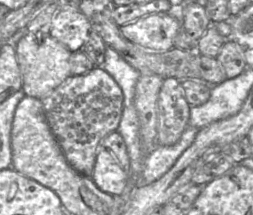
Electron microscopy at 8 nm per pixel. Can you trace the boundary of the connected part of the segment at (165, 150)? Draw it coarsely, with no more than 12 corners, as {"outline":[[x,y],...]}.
{"outline":[[188,125],[179,141],[149,153],[141,184],[168,172],[200,129]]}

